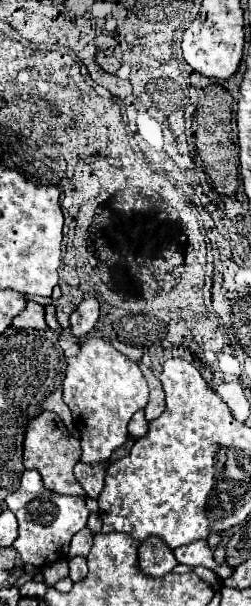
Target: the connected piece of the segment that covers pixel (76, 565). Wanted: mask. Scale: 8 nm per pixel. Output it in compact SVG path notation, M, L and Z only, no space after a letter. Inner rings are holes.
M71 558L69 560L69 578L73 580L73 582L79 582L79 580L83 580L87 576L87 562L85 562L85 558Z

